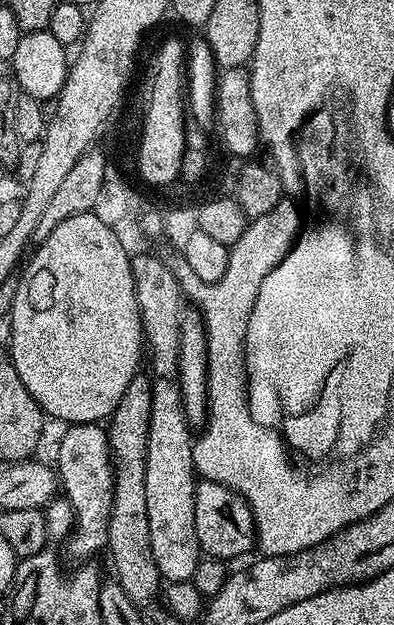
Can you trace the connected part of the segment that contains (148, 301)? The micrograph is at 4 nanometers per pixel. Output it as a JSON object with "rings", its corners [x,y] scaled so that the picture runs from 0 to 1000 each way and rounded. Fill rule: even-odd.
{"rings":[[[338,406],[332,416],[345,480],[355,490],[355,523],[365,528],[373,573],[376,568],[386,573],[381,594],[396,605],[386,614],[386,666],[378,674],[376,722],[368,725],[371,821],[381,827],[381,874],[391,877],[391,898],[401,898],[409,922],[426,933],[462,933],[485,928],[492,910],[513,893],[503,853],[492,846],[492,795],[503,771],[497,746],[487,736],[492,690],[475,667],[467,666],[467,643],[457,634],[454,611],[439,605],[447,600],[447,571],[457,554],[457,514],[472,496],[472,474],[464,462],[454,459],[452,448],[442,443],[426,421],[416,422],[396,408],[365,406]]]}

